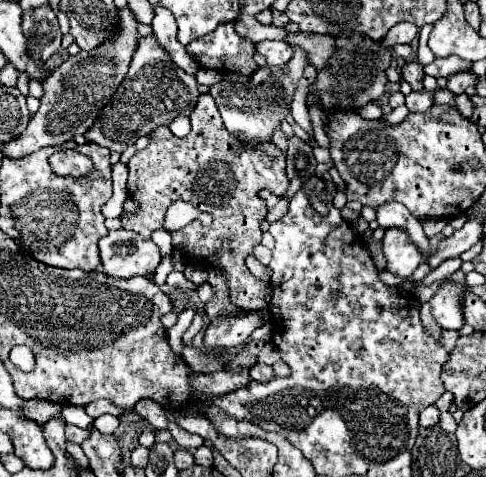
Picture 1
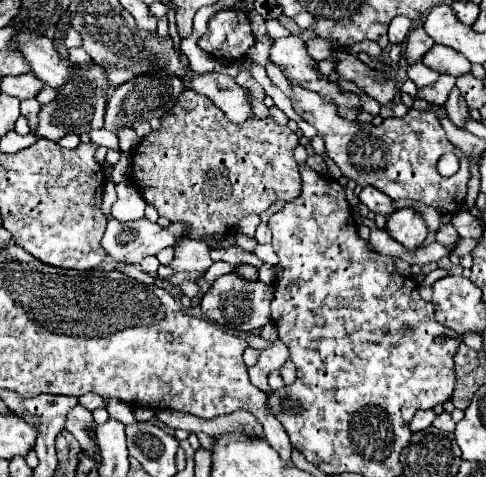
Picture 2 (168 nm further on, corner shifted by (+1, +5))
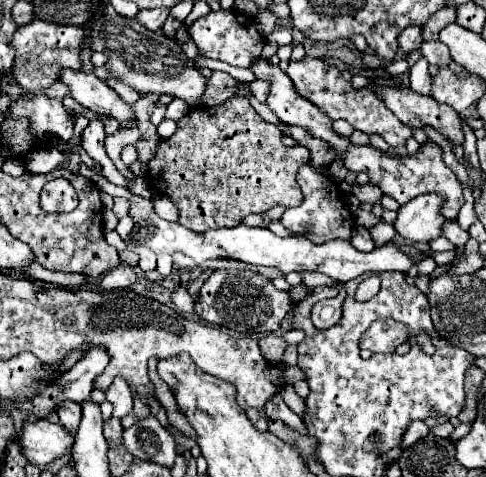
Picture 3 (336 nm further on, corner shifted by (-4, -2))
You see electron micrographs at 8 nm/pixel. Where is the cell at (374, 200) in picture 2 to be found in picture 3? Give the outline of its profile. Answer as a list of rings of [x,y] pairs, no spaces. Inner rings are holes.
[[[367,183],[367,185],[363,185],[363,187],[355,187],[353,185],[353,193],[357,195],[357,199],[359,201],[367,201],[367,203],[379,203],[381,201],[381,197],[383,197],[383,193],[381,193],[381,189],[377,187],[377,185],[373,185],[373,183]]]

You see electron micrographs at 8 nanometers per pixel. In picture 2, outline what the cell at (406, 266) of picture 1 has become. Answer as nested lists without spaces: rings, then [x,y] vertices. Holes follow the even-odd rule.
[[[400,208],[388,216],[386,232],[390,232],[390,236],[394,236],[394,240],[398,240],[404,248],[416,250],[426,240],[428,228],[418,210]]]

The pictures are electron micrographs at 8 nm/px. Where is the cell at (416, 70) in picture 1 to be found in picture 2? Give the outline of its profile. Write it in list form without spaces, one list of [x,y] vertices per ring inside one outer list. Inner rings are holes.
[[[416,26],[410,30],[408,40],[406,40],[406,60],[408,64],[422,60],[422,54],[428,52],[434,46],[434,40],[426,34],[422,26]]]

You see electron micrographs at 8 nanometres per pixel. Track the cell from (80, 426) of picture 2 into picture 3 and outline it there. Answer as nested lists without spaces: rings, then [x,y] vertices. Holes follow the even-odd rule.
[[[65,401],[65,403],[59,405],[57,415],[59,415],[63,427],[67,431],[71,431],[71,435],[75,435],[77,433],[77,427],[79,427],[79,419],[81,419],[81,405],[71,403],[71,401]]]

